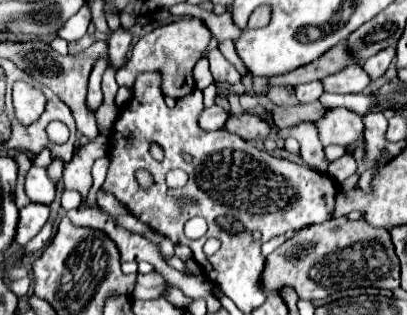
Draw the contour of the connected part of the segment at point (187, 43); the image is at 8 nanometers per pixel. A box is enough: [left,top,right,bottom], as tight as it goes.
[116,17,212,99]

